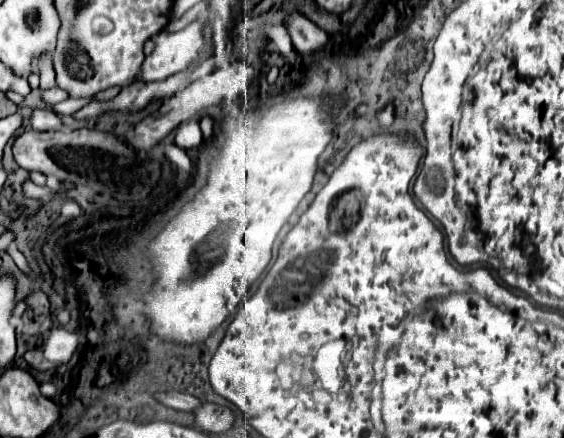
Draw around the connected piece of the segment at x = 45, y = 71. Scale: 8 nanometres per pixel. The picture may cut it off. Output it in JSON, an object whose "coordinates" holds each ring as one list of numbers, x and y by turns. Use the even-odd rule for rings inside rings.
{"coordinates":[[41,56,41,60,37,60,39,66,39,74,41,74,41,88,53,88,55,86,55,72,53,72,53,64,51,64,51,56]]}

